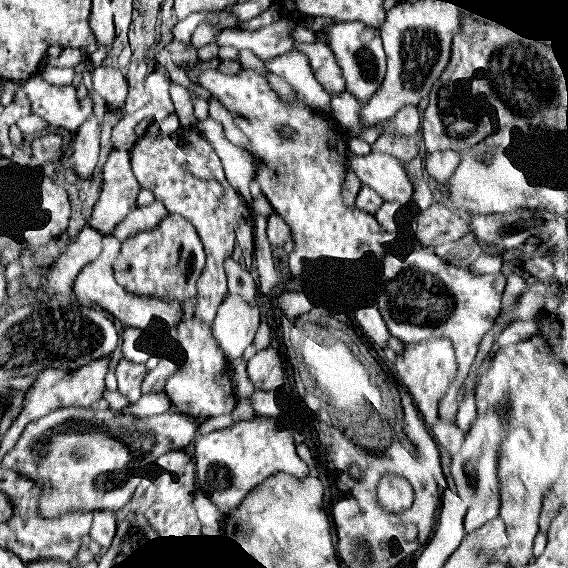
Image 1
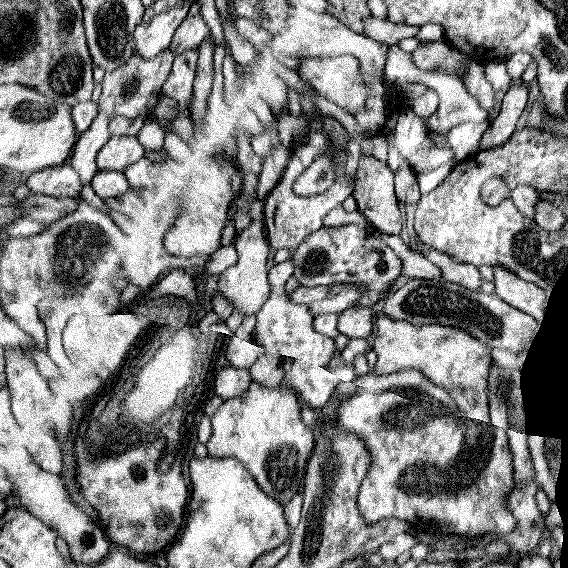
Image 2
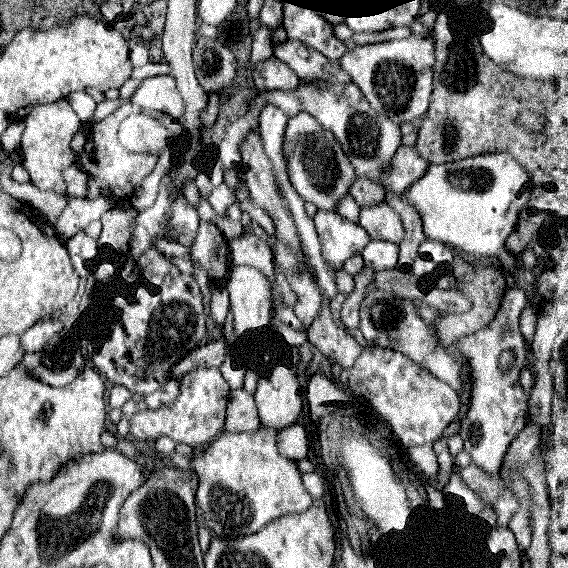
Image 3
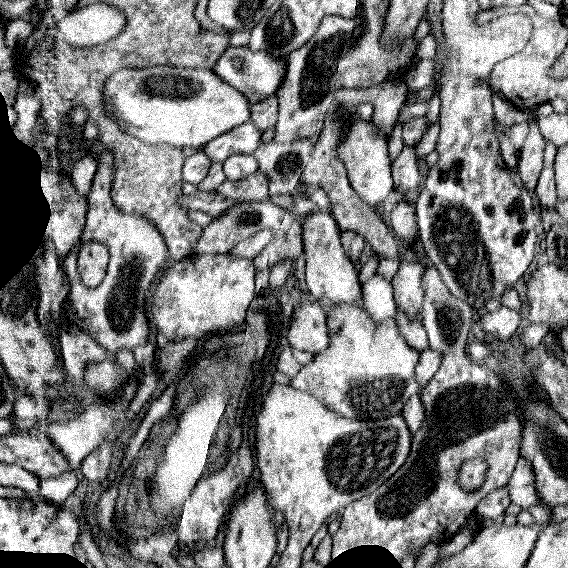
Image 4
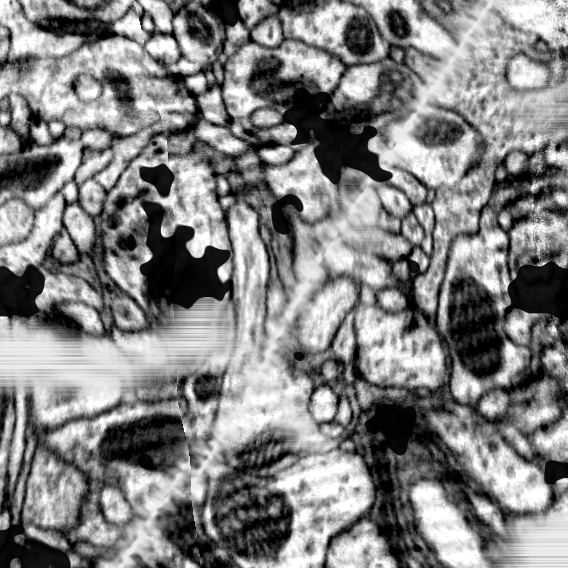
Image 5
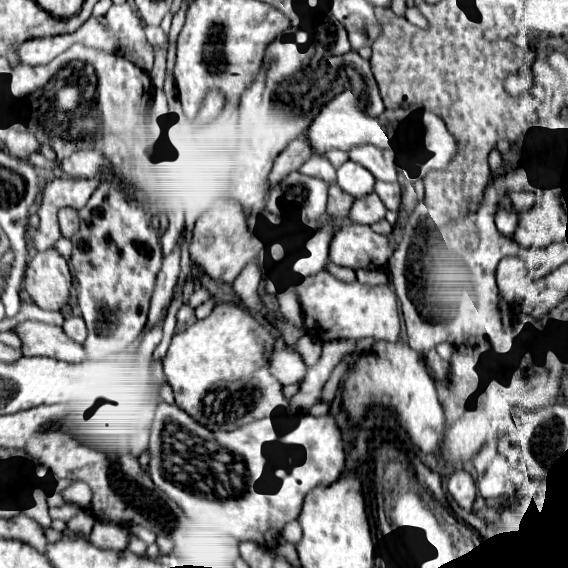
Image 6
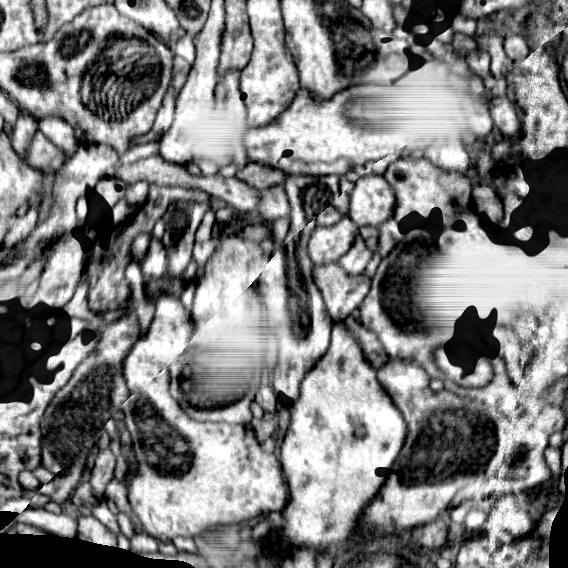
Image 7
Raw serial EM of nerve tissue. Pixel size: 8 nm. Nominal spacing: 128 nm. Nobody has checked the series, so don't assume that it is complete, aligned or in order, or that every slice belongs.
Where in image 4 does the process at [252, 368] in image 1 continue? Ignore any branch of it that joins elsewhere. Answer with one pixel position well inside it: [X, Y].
[332, 278]

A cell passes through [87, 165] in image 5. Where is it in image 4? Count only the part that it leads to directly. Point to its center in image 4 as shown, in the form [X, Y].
[517, 133]

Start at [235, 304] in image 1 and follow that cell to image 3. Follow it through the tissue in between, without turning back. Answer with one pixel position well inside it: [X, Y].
[249, 293]

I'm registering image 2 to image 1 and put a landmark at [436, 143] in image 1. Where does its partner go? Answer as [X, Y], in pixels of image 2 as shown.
[80, 107]

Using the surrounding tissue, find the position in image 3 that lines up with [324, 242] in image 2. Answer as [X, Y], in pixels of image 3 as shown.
[173, 291]

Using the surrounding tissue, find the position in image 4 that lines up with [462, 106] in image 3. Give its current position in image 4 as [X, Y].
[178, 15]

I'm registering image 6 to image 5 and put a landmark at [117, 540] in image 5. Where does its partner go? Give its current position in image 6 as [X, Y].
[44, 504]

